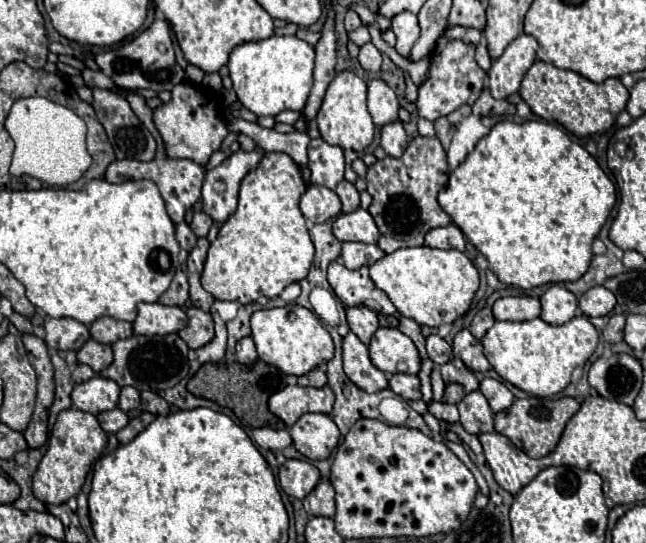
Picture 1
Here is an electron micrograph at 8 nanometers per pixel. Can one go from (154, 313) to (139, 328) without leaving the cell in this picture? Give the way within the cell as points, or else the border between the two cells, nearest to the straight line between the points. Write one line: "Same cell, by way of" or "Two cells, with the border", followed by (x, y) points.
Same cell, by way of (153, 327)

